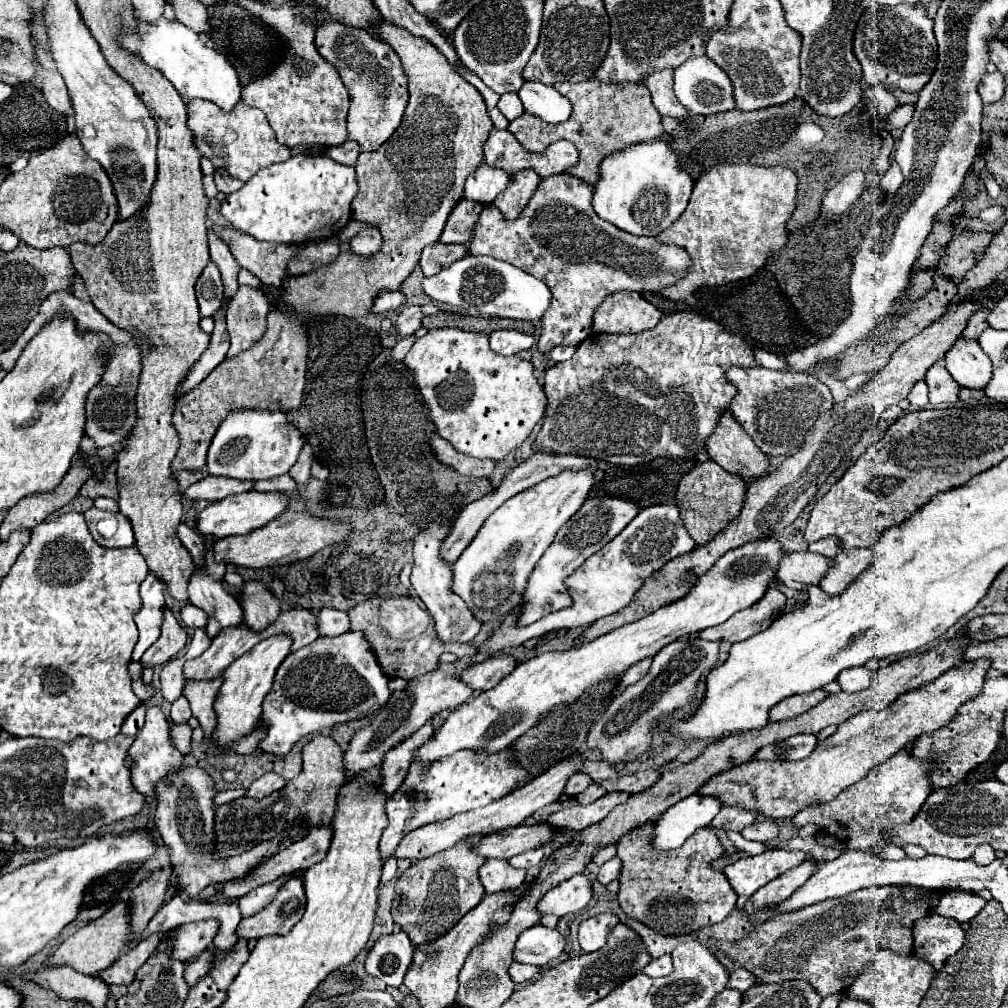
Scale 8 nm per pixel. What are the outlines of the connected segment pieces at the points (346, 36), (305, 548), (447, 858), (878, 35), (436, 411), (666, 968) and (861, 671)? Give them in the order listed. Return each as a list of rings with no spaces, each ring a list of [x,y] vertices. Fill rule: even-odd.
[[[330,18],[316,30],[316,48],[340,72],[340,78],[350,94],[348,110],[348,140],[356,140],[362,152],[378,150],[398,128],[408,104],[408,84],[398,54],[376,40],[368,30],[344,26]]]
[[[310,510],[286,512],[246,536],[228,536],[228,538],[216,540],[212,544],[212,552],[214,552],[216,562],[258,570],[258,568],[284,566],[284,564],[292,564],[298,560],[306,560],[314,556],[316,552],[320,552],[322,548],[342,542],[348,534],[350,534],[348,524],[316,518],[314,514],[310,514]]]
[[[466,838],[456,842],[450,850],[442,850],[430,858],[418,858],[418,862],[412,862],[410,868],[396,878],[392,918],[394,924],[408,934],[414,946],[422,946],[434,938],[440,938],[440,934],[446,934],[466,912],[480,904],[484,890],[478,880],[478,868],[484,862],[486,858],[474,854],[472,840]]]
[[[876,4],[864,10],[856,26],[852,46],[868,86],[882,82],[886,86],[896,86],[902,92],[918,92],[932,78],[938,62],[932,20],[926,16],[926,10],[920,4]]]
[[[460,328],[428,330],[422,338],[416,338],[414,346],[404,358],[404,364],[430,410],[438,434],[458,452],[474,458],[502,460],[508,452],[516,450],[542,418],[548,404],[546,394],[534,376],[532,364],[520,360],[518,356],[500,356],[492,352],[486,334],[462,332]]]
[[[662,956],[662,958],[652,960],[648,966],[644,966],[642,972],[644,972],[646,976],[652,976],[652,978],[670,974],[670,972],[672,972],[672,956]]]
[[[866,666],[848,668],[848,670],[842,670],[836,680],[838,680],[842,692],[860,692],[860,690],[870,686],[872,672]]]

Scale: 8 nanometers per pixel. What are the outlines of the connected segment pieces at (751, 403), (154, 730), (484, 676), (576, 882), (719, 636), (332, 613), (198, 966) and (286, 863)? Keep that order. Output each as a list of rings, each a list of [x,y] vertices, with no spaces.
[[[730,368],[728,380],[738,388],[730,410],[744,432],[768,456],[796,454],[804,442],[806,430],[814,426],[820,414],[832,410],[832,394],[824,382],[810,374],[774,372],[768,368]]]
[[[152,706],[146,710],[146,724],[144,728],[136,734],[134,738],[134,744],[130,746],[128,750],[130,758],[132,758],[132,766],[130,766],[130,774],[132,774],[132,786],[138,794],[142,794],[146,798],[146,804],[152,804],[156,800],[156,786],[160,782],[164,782],[170,774],[174,774],[182,760],[184,760],[184,754],[180,754],[176,750],[176,746],[172,744],[172,738],[170,738],[170,726],[168,726],[168,720],[164,716],[164,712],[158,708],[158,706]]]
[[[500,656],[500,658],[490,658],[486,662],[468,666],[464,672],[458,674],[458,678],[466,682],[472,690],[486,692],[494,684],[498,684],[504,676],[508,676],[514,668],[516,668],[516,660],[512,656]]]
[[[578,874],[554,890],[546,892],[544,898],[538,904],[538,912],[542,916],[556,914],[556,916],[566,916],[580,912],[588,902],[592,900],[592,880],[586,874]]]
[[[770,586],[762,600],[758,600],[754,606],[730,616],[724,624],[706,628],[700,632],[702,640],[728,640],[730,644],[746,640],[762,630],[766,630],[782,612],[786,606],[786,596],[776,588]]]
[[[324,608],[318,612],[318,618],[316,618],[316,630],[320,636],[336,636],[336,634],[342,634],[342,632],[348,632],[348,614],[346,612],[340,612],[340,610],[330,610],[330,608]]]
[[[210,950],[202,952],[198,956],[198,960],[190,962],[186,966],[186,984],[192,988],[200,978],[204,978],[212,970],[212,966],[214,966],[214,954]]]
[[[328,824],[328,826],[312,826],[312,828],[304,834],[304,838],[298,838],[298,840],[292,842],[290,846],[282,848],[278,854],[274,854],[268,862],[264,862],[262,866],[258,866],[254,872],[250,872],[250,874],[248,874],[246,878],[242,878],[240,882],[228,882],[228,884],[224,884],[220,890],[222,890],[226,896],[232,896],[232,898],[234,898],[234,896],[244,896],[244,894],[248,894],[250,890],[258,888],[260,884],[272,882],[272,880],[276,880],[276,878],[282,876],[282,874],[292,874],[292,872],[298,872],[298,870],[308,870],[312,864],[324,860],[328,848],[330,848],[330,838],[332,838],[332,826],[330,826],[330,824]]]

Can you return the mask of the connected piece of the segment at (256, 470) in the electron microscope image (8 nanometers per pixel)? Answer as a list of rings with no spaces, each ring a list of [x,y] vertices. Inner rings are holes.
[[[232,410],[218,426],[206,458],[212,476],[228,476],[234,480],[264,480],[288,474],[304,446],[304,434],[288,422],[284,412],[272,410]]]

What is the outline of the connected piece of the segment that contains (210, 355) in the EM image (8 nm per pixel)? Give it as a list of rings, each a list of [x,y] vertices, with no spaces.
[[[218,310],[218,312],[214,314],[216,328],[214,328],[214,332],[212,332],[212,336],[210,336],[210,346],[202,352],[202,356],[198,358],[198,362],[196,362],[196,364],[190,368],[190,372],[184,376],[184,380],[182,380],[180,386],[178,386],[176,396],[182,396],[182,394],[194,390],[194,386],[198,386],[198,382],[202,382],[202,380],[226,358],[230,340],[228,340],[228,334],[226,334],[224,316],[226,316],[226,310]]]

